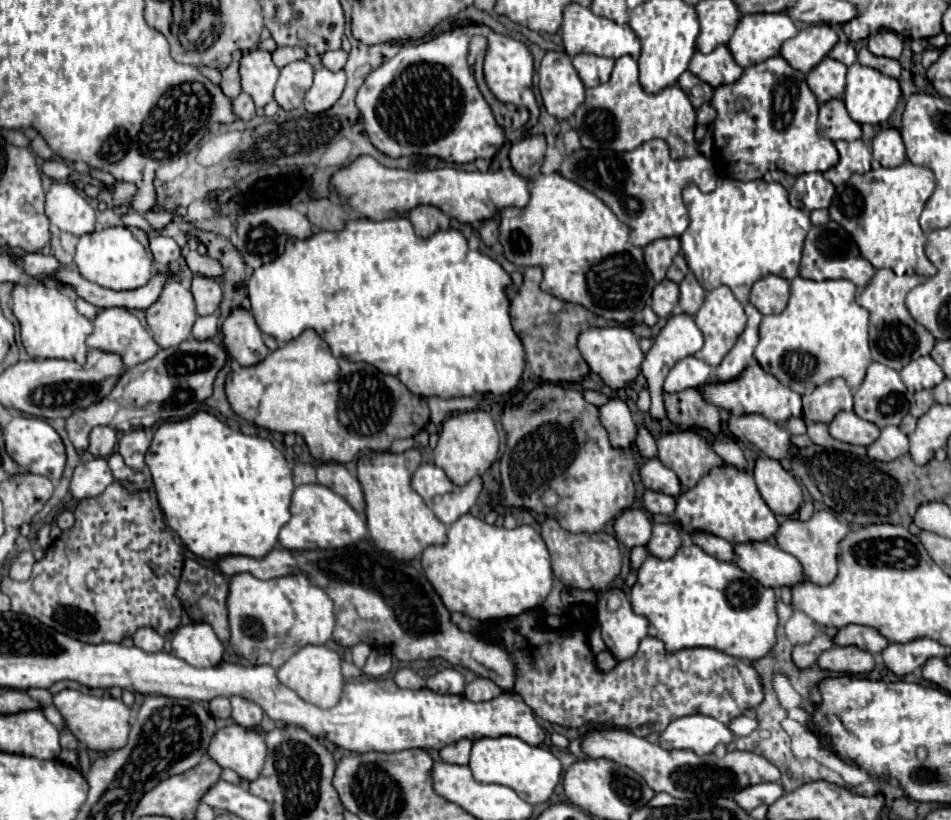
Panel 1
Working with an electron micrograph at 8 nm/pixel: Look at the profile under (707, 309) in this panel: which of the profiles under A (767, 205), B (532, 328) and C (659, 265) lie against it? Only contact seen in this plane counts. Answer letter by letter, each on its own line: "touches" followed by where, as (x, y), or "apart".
A: touches (731, 291)
B: apart
C: apart

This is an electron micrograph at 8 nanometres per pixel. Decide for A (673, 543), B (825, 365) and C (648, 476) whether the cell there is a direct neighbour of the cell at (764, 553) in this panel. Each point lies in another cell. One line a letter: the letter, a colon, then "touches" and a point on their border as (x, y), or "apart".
A: apart
B: apart
C: apart

